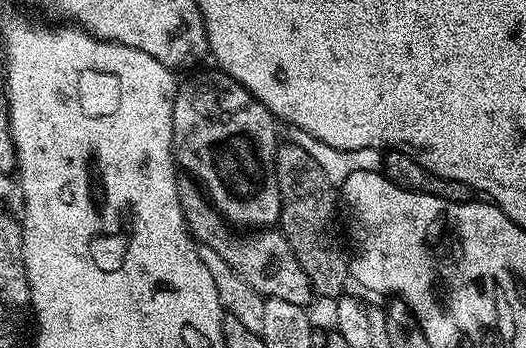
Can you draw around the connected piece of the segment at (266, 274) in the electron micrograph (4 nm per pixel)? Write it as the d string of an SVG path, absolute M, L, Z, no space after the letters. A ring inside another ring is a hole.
M182 180L179 185L181 207L185 211L187 228L194 242L211 247L227 259L227 263L238 273L246 283L255 287L262 297L268 299L287 299L287 303L307 307L315 300L313 284L309 282L307 271L295 259L295 251L291 251L291 243L277 227L261 227L249 231L246 237L240 237L237 231L231 231L230 226L221 213L211 204L208 196L199 188L196 180Z

